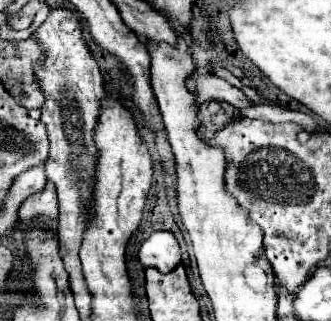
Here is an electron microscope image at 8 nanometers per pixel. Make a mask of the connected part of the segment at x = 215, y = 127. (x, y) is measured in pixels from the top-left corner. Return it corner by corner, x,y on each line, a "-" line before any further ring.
210,99
210,101
206,101
206,103
200,105
198,117
200,117
200,123
202,123
202,127
200,127
200,137
202,137
204,141
212,141
214,133
220,131
220,129
224,129
230,121
238,119
240,113
238,113
238,109
232,107
230,103

